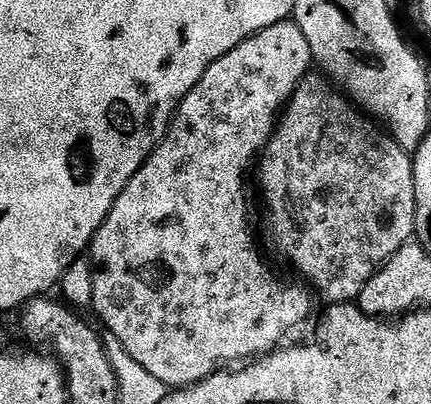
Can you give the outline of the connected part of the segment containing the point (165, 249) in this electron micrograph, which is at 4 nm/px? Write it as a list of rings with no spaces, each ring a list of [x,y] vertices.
[[[292,20],[271,24],[271,28],[251,35],[247,40],[240,42],[234,50],[212,62],[207,72],[203,72],[199,84],[195,84],[195,88],[191,88],[191,92],[187,92],[187,96],[177,105],[177,113],[169,123],[169,131],[162,138],[161,143],[154,148],[153,154],[145,161],[143,168],[135,172],[127,188],[123,188],[107,220],[103,220],[99,232],[93,237],[91,261],[94,296],[91,310],[97,313],[98,320],[106,326],[104,329],[113,334],[115,340],[119,340],[119,344],[123,344],[127,356],[132,356],[137,363],[143,364],[143,368],[147,368],[151,376],[163,380],[167,388],[193,386],[194,383],[217,373],[226,364],[241,364],[246,360],[256,360],[262,354],[270,353],[278,347],[278,344],[286,341],[285,334],[291,333],[296,326],[303,325],[313,310],[314,295],[310,287],[300,281],[284,282],[265,263],[265,258],[261,255],[262,247],[260,245],[257,247],[253,243],[253,222],[249,219],[249,194],[245,191],[245,173],[248,170],[250,173],[251,167],[258,161],[261,151],[273,135],[273,127],[277,125],[278,117],[285,109],[285,103],[293,95],[297,85],[304,80],[305,75],[310,73],[313,65],[311,44],[307,44],[307,36],[303,36],[303,28],[299,28],[299,24]]]

